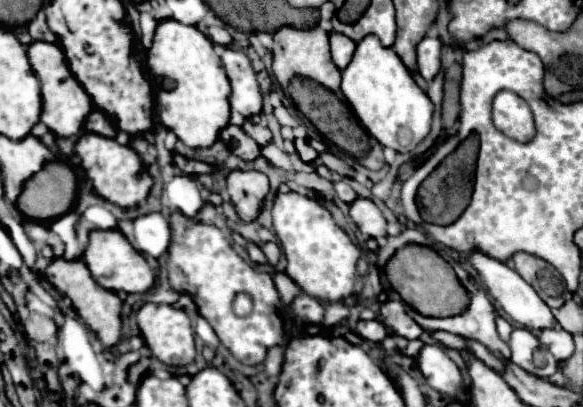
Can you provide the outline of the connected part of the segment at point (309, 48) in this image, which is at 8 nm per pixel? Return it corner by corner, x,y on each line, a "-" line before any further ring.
284,26
274,34
274,64
272,64
274,76
280,82
284,90
288,90
290,82
296,76
308,78
328,90
332,90
336,96
342,96
340,92
340,70
336,64
332,64
330,56
330,44
328,44
328,32
324,32
320,26
312,30
298,30
292,26

